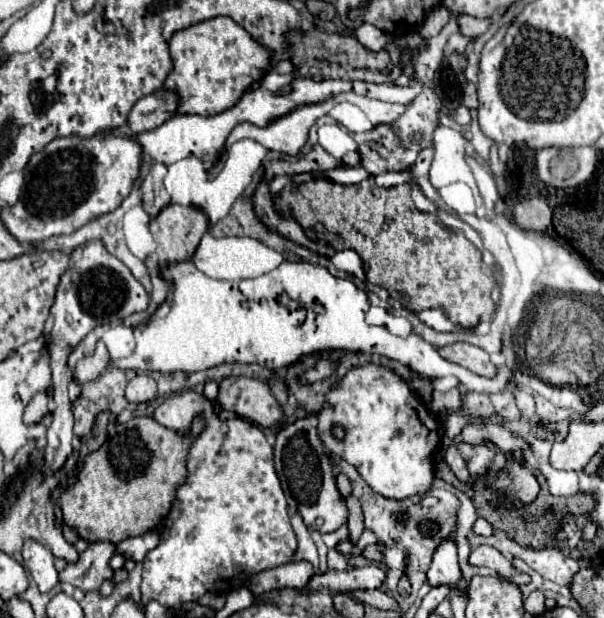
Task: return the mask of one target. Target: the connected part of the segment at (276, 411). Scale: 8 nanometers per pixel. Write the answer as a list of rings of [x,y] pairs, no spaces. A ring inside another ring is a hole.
[[[230,376],[220,382],[222,408],[258,426],[270,428],[282,420],[282,406],[266,382],[248,376]]]

